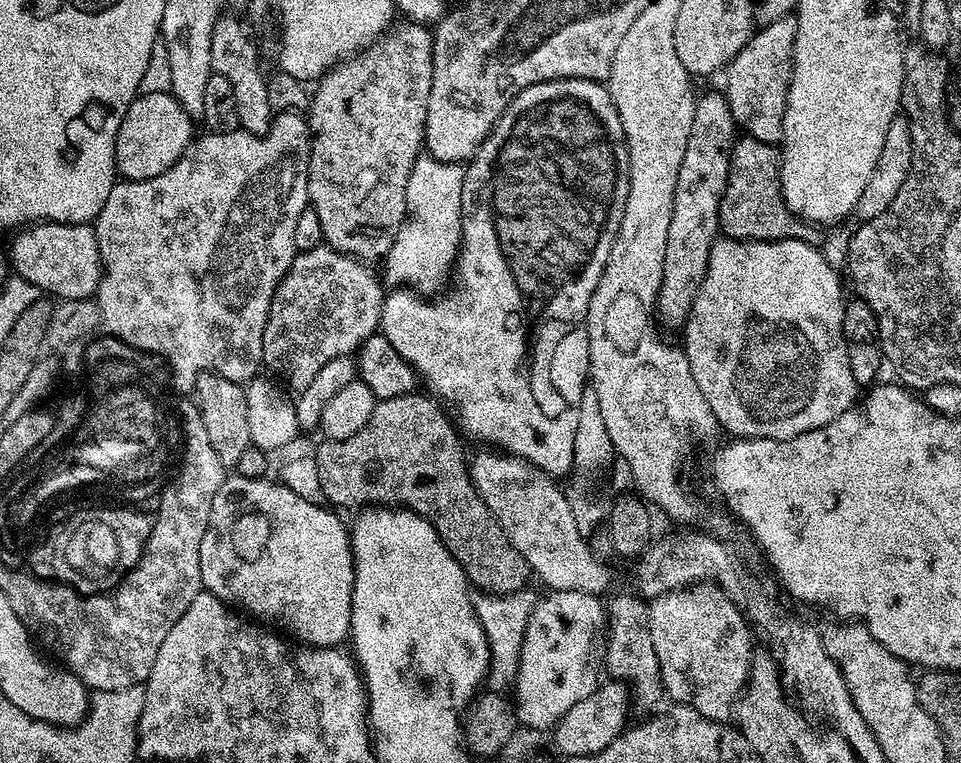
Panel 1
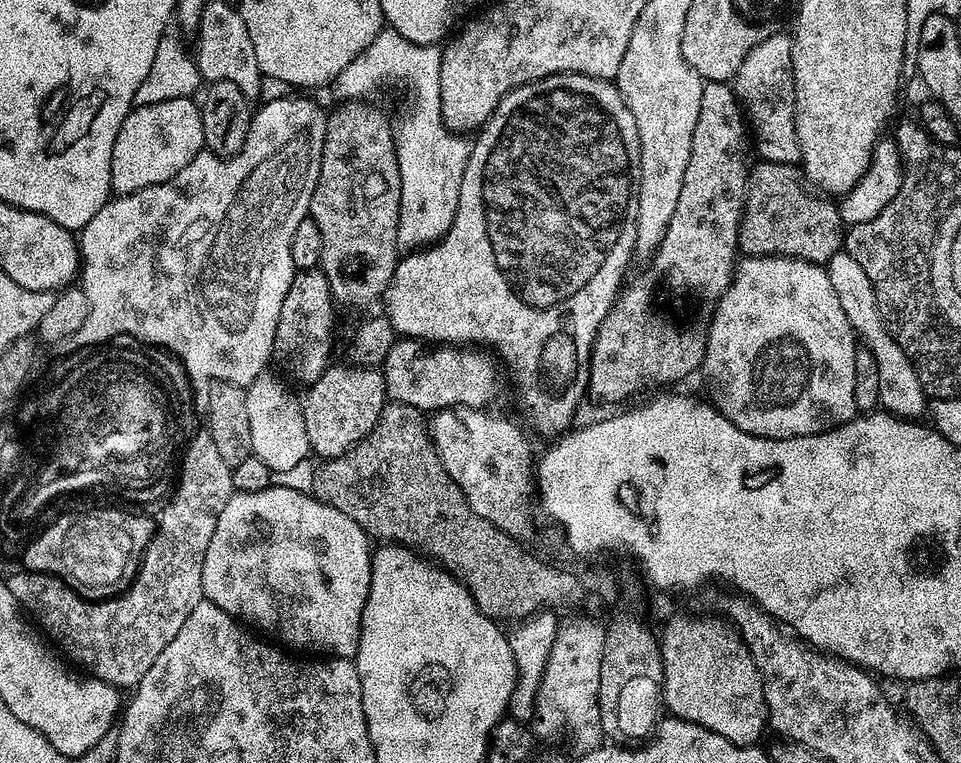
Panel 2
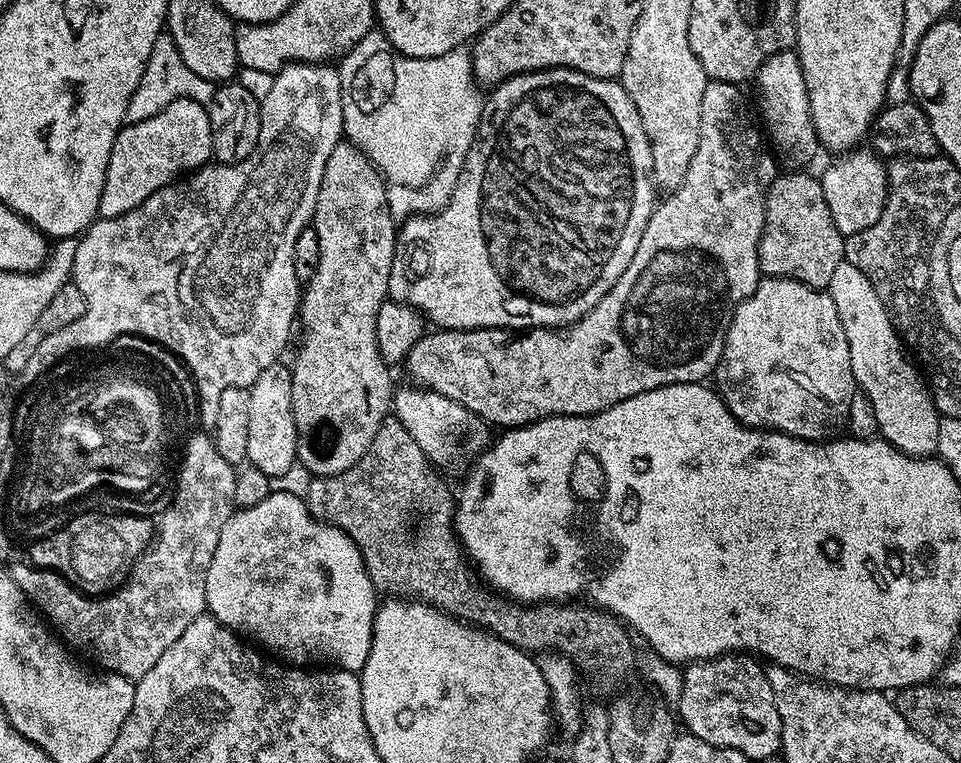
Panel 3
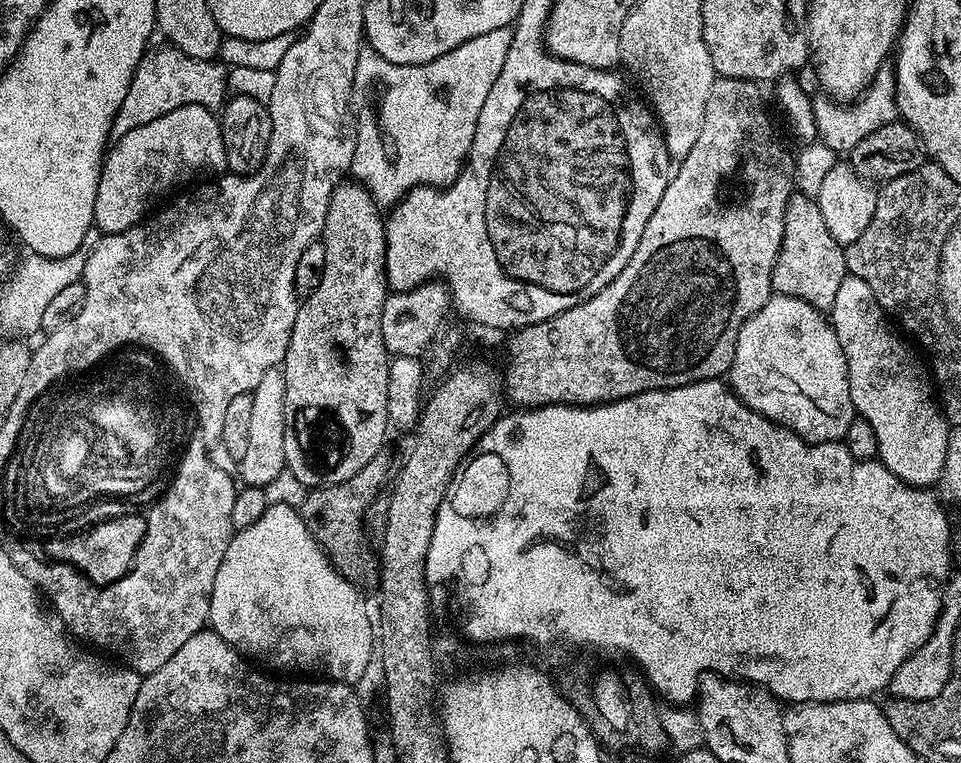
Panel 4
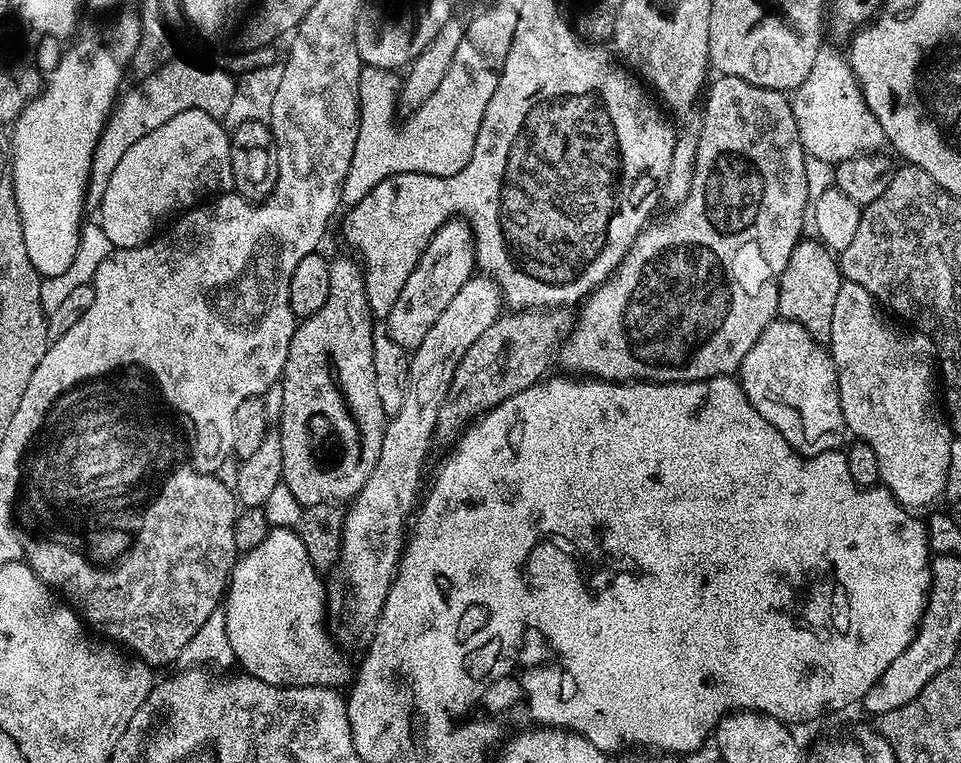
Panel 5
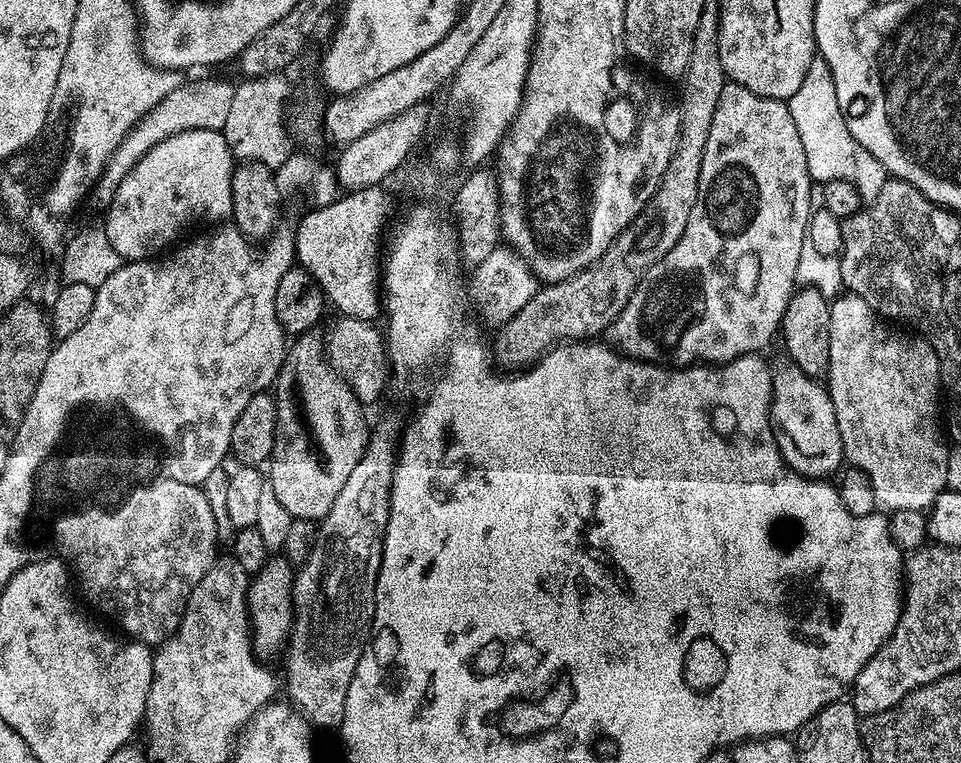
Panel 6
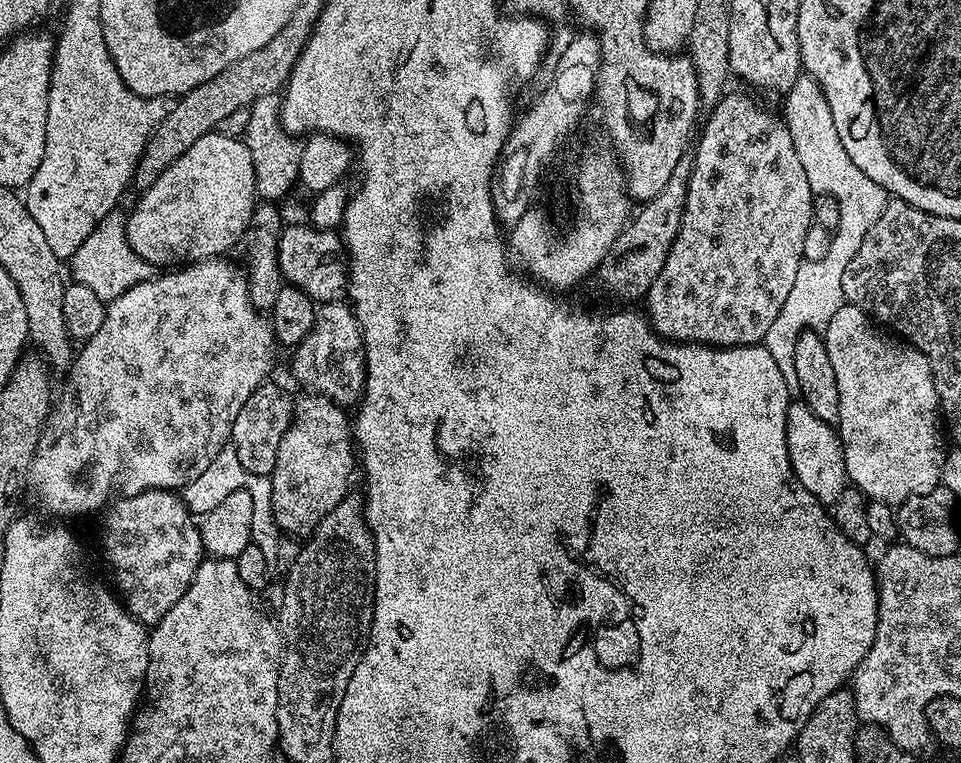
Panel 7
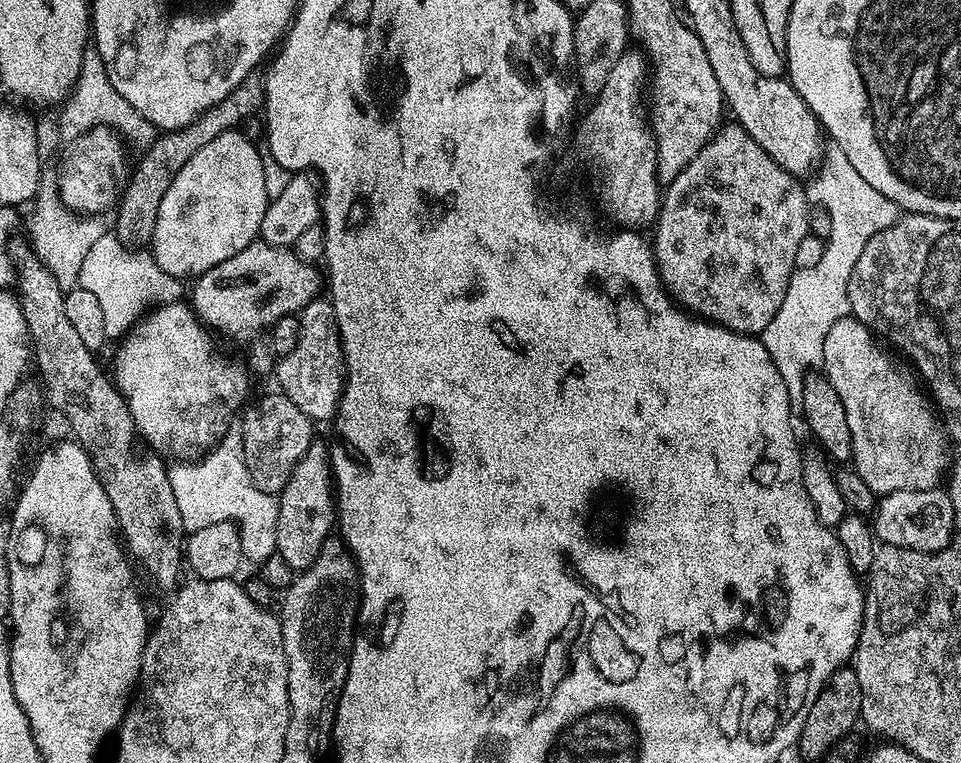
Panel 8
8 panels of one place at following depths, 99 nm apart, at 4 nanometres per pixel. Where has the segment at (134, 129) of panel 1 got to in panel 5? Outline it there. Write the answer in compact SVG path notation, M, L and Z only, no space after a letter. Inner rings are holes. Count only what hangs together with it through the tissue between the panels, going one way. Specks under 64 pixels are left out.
M190 109L175 114L169 121L162 122L162 126L151 130L144 138L138 138L138 142L126 150L126 154L119 159L118 166L115 166L98 209L99 226L106 238L110 238L113 249L147 244L153 239L159 220L167 221L173 214L187 210L205 198L231 193L234 187L229 137L229 129L219 119L202 110Z

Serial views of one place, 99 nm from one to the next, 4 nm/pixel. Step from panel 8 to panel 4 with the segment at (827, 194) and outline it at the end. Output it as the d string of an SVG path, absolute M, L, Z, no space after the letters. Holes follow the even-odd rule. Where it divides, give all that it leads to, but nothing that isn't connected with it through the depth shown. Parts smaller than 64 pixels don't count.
M882 66L872 83L864 89L863 96L843 106L831 98L816 98L812 101L812 110L818 140L837 154L848 154L868 134L874 134L879 127L897 119L895 71Z

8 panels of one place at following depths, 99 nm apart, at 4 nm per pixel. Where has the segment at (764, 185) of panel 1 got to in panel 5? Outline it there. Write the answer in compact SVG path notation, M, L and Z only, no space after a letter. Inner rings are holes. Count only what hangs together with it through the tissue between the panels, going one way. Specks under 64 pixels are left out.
M801 239L790 254L790 262L786 262L786 270L782 270L778 290L779 315L805 328L813 340L827 342L834 319L834 301L838 299L842 277L837 257L823 244L812 240Z

